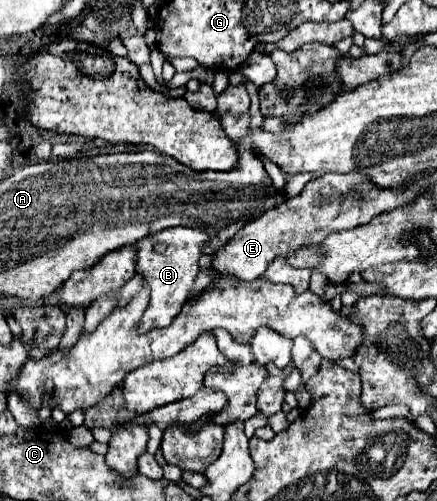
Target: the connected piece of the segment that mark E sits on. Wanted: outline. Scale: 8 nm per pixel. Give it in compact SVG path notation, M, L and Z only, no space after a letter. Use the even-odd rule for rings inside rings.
M325 174L317 180L308 182L303 192L291 200L285 200L273 210L267 210L257 220L243 226L213 258L211 268L215 276L233 274L239 280L255 280L263 276L267 266L277 256L289 256L301 246L317 246L331 232L351 230L355 226L363 226L371 222L381 212L391 212L393 208L405 206L417 198L415 190L407 186L401 188L379 188L361 174ZM323 196L325 202L315 206L313 200Z

